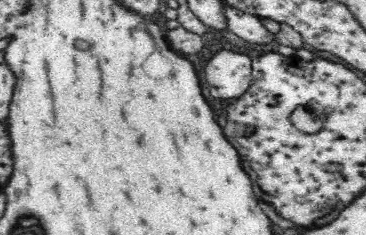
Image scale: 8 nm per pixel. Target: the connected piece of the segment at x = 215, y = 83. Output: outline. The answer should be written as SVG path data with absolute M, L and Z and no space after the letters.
M219 51L207 64L205 80L213 96L231 101L239 98L253 81L252 59L234 51Z

